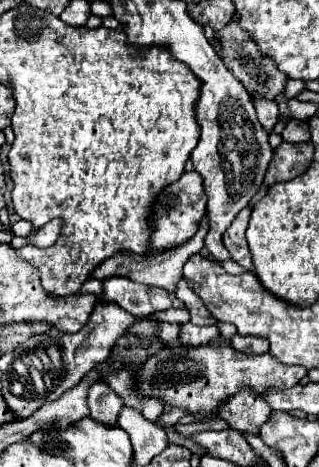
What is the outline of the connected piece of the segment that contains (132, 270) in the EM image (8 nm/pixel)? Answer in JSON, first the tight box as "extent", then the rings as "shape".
{"extent":[91,235,203,293],"shape":[[[195,235],[191,237],[187,243],[183,243],[181,247],[175,247],[175,249],[169,249],[169,263],[165,263],[165,251],[161,253],[153,253],[153,255],[147,255],[147,257],[137,257],[137,255],[125,255],[125,253],[117,253],[113,257],[109,257],[107,261],[103,261],[103,265],[99,265],[91,277],[95,279],[109,279],[109,277],[115,277],[115,275],[123,275],[123,277],[131,277],[133,281],[137,283],[143,283],[143,285],[153,285],[153,287],[163,287],[163,289],[169,289],[171,293],[177,291],[177,283],[181,279],[181,269],[185,265],[185,261],[193,255],[193,253],[199,253],[203,249],[203,235]]]}

